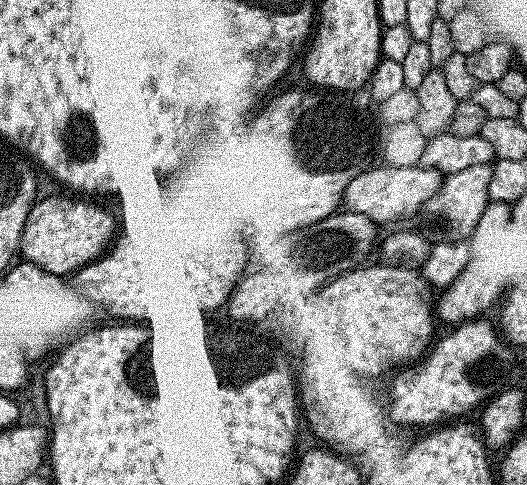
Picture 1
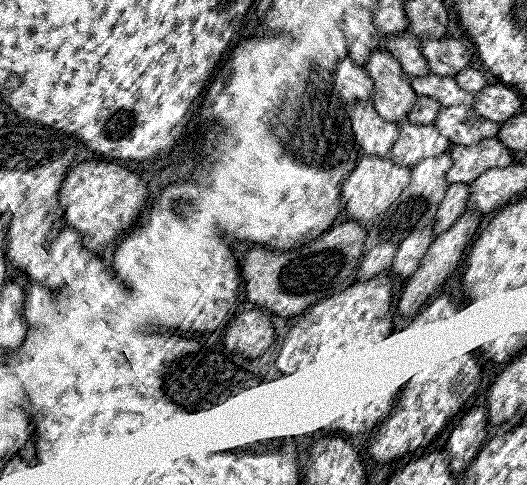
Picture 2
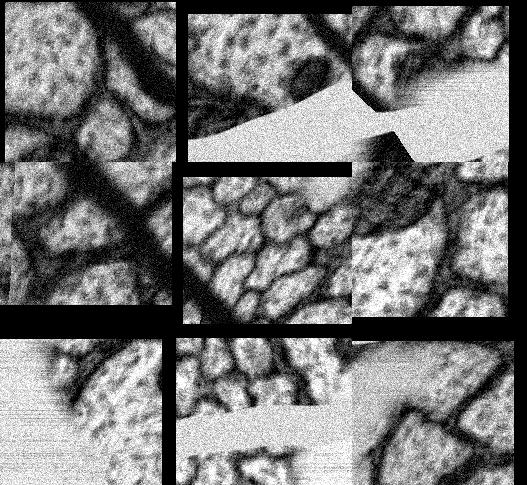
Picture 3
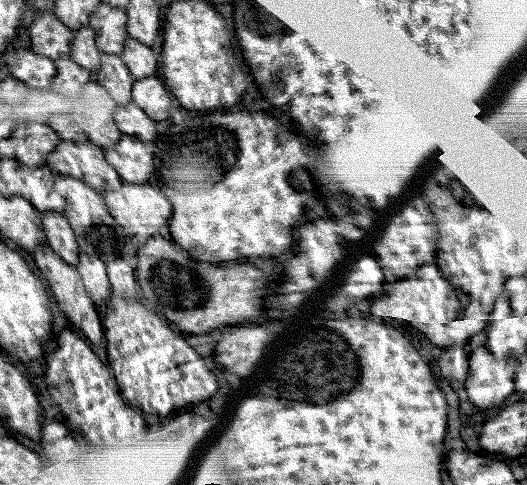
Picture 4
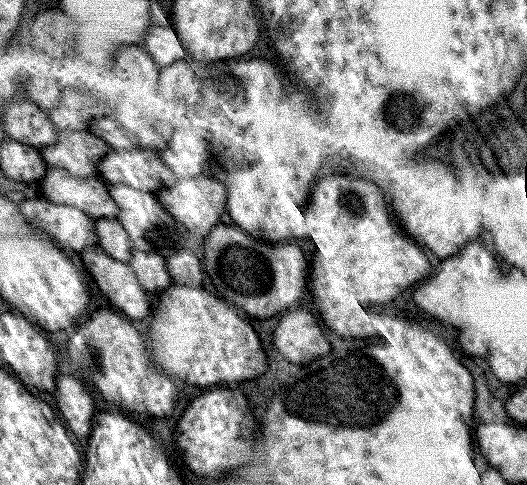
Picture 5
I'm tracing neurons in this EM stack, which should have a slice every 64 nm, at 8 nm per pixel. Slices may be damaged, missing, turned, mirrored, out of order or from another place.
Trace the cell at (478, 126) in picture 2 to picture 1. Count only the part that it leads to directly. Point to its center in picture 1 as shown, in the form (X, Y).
(511, 139)

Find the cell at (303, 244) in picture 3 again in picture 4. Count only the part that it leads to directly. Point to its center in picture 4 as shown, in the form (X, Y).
(9, 178)

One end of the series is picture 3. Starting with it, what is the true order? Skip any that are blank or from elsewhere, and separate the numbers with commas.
3, 2, 4, 5, 1

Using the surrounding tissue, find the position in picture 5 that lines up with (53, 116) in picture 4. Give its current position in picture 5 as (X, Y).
(96, 120)

